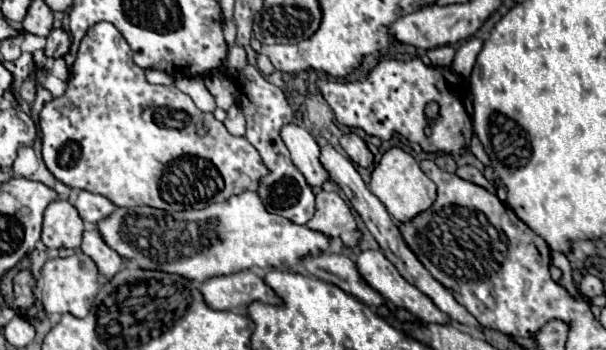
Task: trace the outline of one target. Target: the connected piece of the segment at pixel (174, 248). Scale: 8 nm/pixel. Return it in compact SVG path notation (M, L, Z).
M242 192L204 210L164 212L150 206L118 208L96 226L106 244L122 258L134 260L140 268L180 274L196 282L228 276L252 266L278 268L286 264L294 268L306 254L328 252L332 242L332 238L322 232L270 214L262 198L258 198L258 192Z

